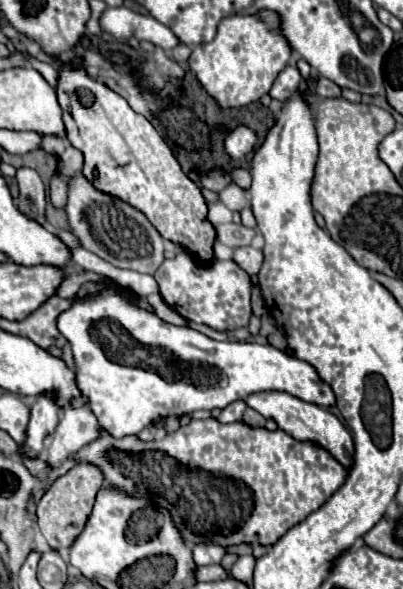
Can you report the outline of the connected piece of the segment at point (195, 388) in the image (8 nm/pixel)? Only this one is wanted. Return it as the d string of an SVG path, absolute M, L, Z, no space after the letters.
M110 280L108 284L110 288L100 292L96 298L88 302L74 302L72 308L58 318L58 330L72 344L76 360L76 384L88 398L98 424L110 436L136 436L156 418L184 416L202 408L226 408L236 400L244 400L248 394L264 390L282 390L322 408L336 404L332 388L320 380L312 364L298 360L296 356L290 356L270 344L262 346L256 342L216 342L188 326L170 326L156 314L126 302L118 294L118 286Z

